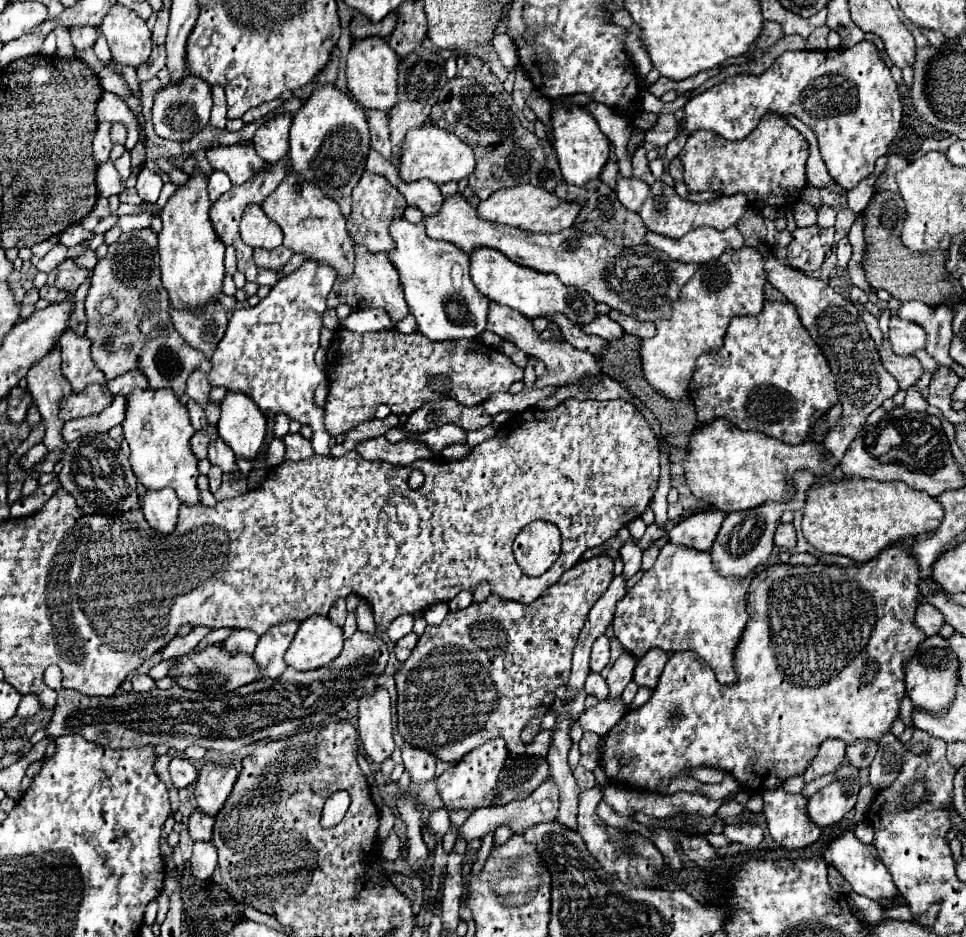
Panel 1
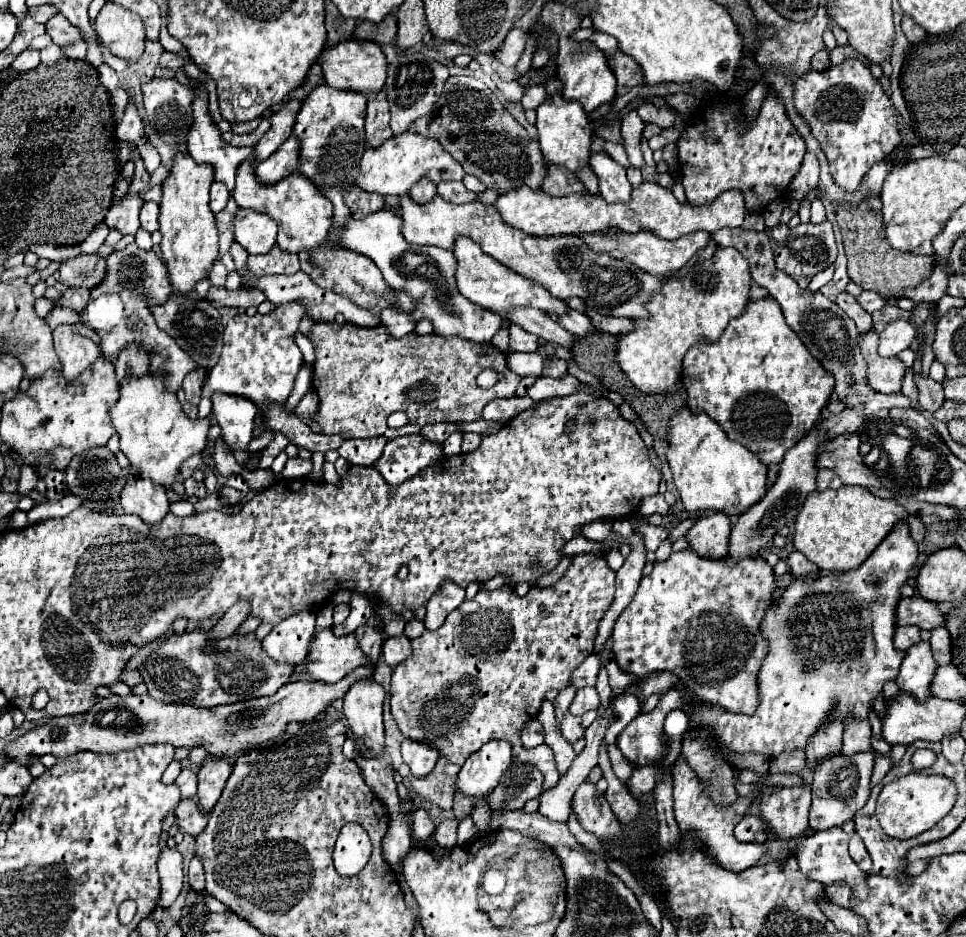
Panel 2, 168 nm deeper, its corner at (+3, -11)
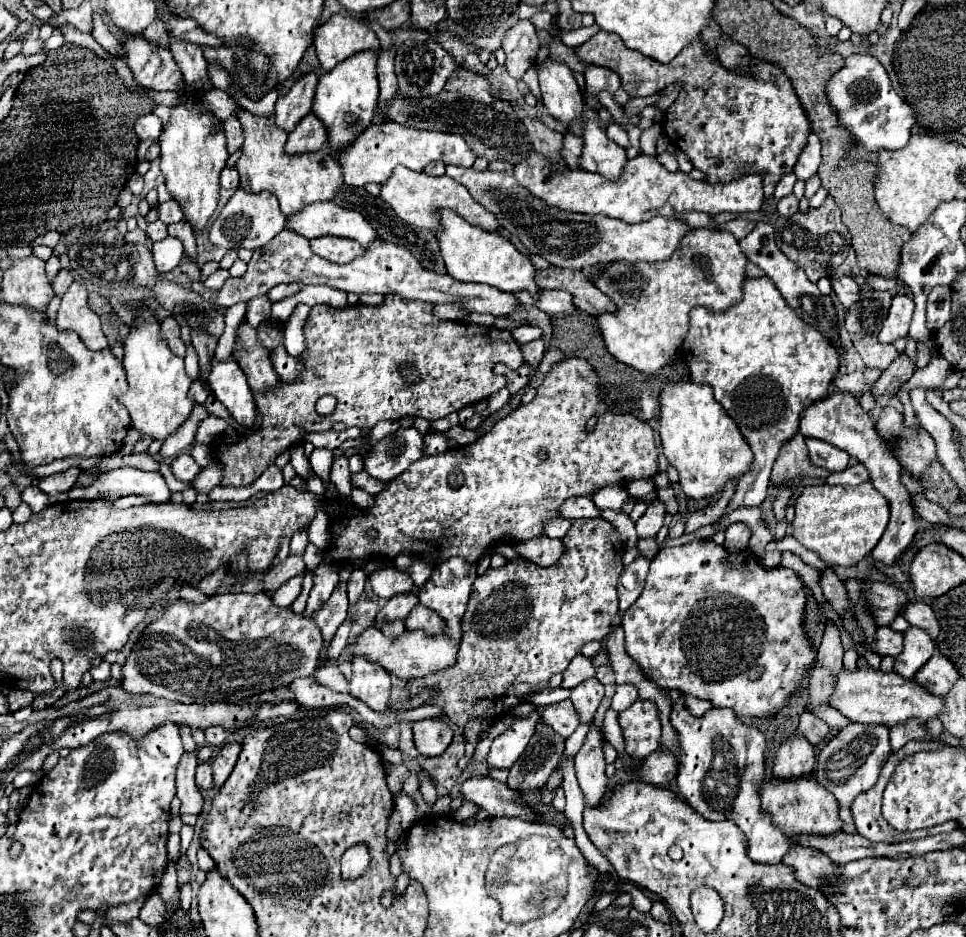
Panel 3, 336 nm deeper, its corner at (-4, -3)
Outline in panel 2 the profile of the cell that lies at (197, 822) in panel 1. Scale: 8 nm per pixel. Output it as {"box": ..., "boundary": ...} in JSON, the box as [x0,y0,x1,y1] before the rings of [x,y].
{"box":[175,799,207,837],"boundary":[[[181,799],[179,807],[175,811],[175,817],[177,817],[179,829],[193,837],[197,837],[207,825],[207,815],[201,813],[201,809],[191,799]]]}

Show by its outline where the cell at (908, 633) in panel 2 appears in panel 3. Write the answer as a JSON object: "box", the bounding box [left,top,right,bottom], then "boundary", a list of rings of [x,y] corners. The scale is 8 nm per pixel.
{"box":[868,627,902,657],"boundary":[[[878,627],[874,635],[874,643],[868,649],[880,657],[886,655],[896,657],[900,653],[900,647],[902,647],[902,633],[896,633],[890,627]]]}

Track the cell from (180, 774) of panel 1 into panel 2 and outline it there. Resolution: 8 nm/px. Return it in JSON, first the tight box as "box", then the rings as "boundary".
{"box":[175,769,197,799],"boundary":[[[181,769],[175,785],[179,787],[181,791],[181,797],[187,797],[187,799],[193,799],[195,793],[197,793],[197,773],[193,769]]]}

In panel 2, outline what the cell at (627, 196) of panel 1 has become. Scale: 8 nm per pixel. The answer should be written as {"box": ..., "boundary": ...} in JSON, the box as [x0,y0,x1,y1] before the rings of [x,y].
{"box":[591,153,631,203],"boundary":[[[593,153],[591,169],[599,177],[599,195],[607,203],[629,203],[631,183],[627,181],[625,169],[613,161],[607,153]]]}

